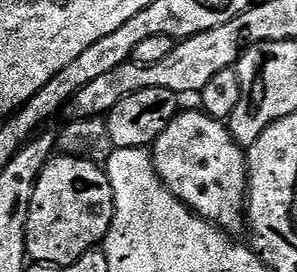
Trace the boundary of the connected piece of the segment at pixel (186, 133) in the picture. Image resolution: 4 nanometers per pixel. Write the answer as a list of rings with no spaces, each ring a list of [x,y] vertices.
[[[200,110],[178,111],[167,130],[163,130],[163,134],[159,134],[159,138],[151,145],[151,155],[157,176],[164,182],[165,189],[173,192],[175,198],[182,200],[191,211],[217,225],[226,234],[237,234],[240,228],[242,231],[246,227],[245,198],[249,186],[247,156],[242,145],[233,141],[233,135],[222,121],[211,118]]]

